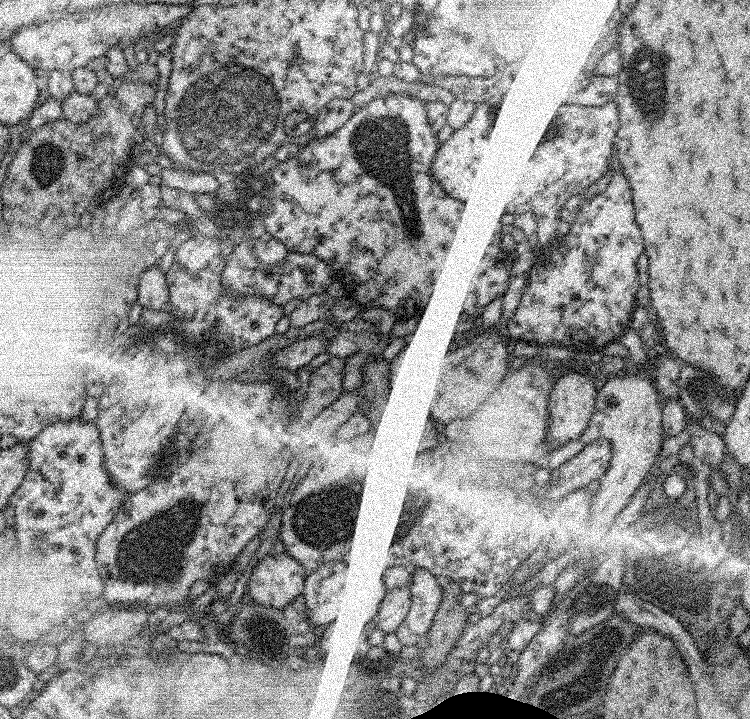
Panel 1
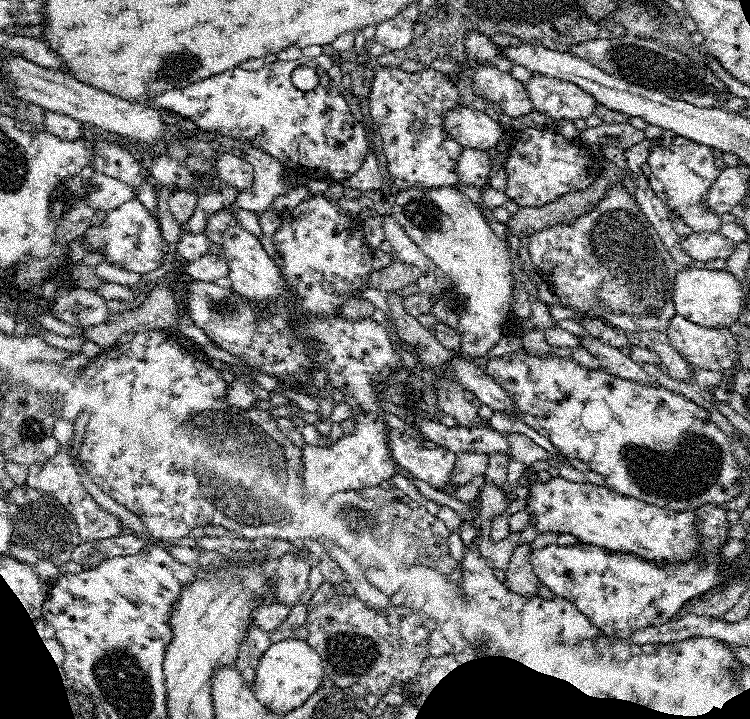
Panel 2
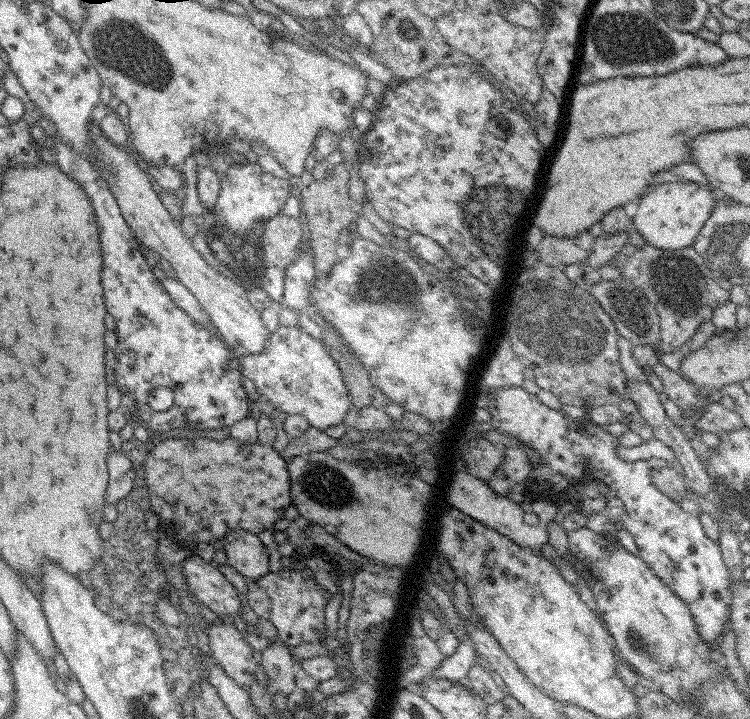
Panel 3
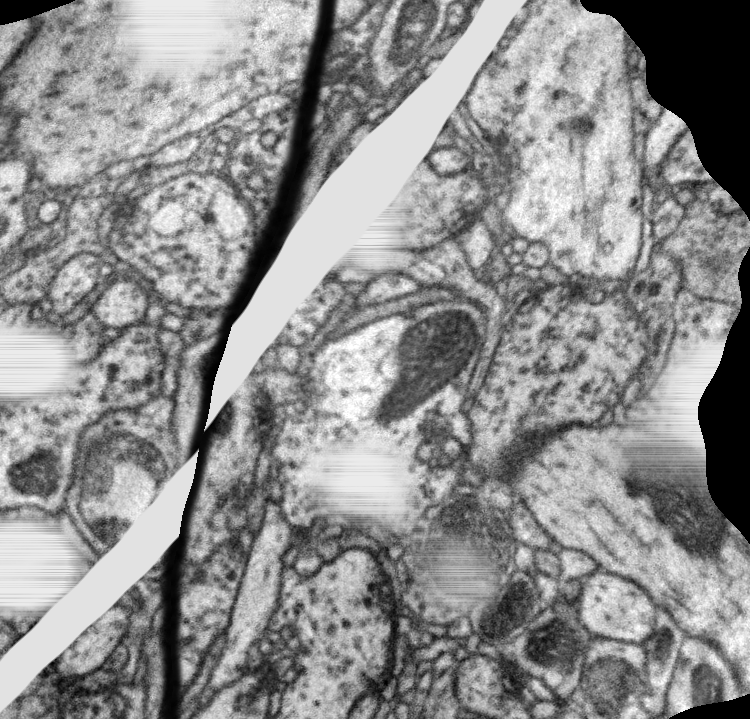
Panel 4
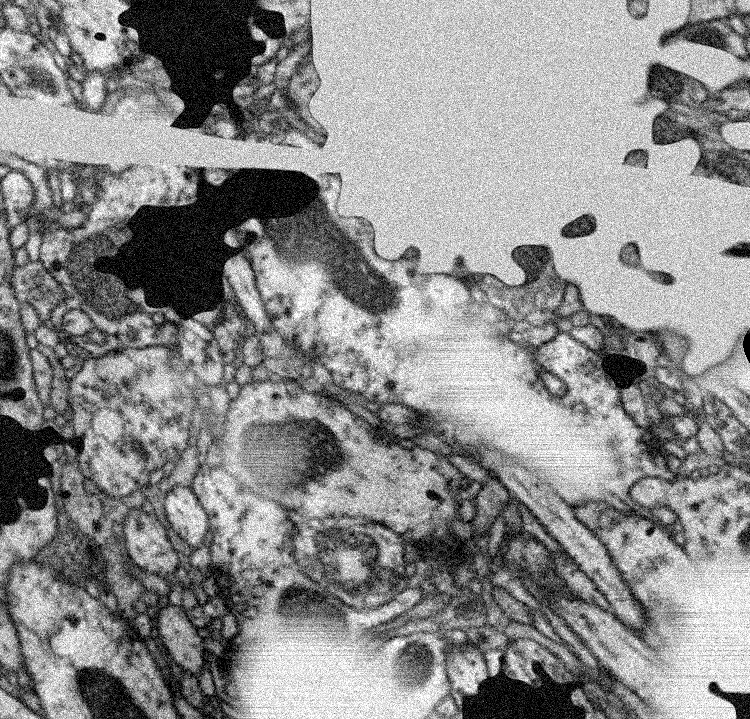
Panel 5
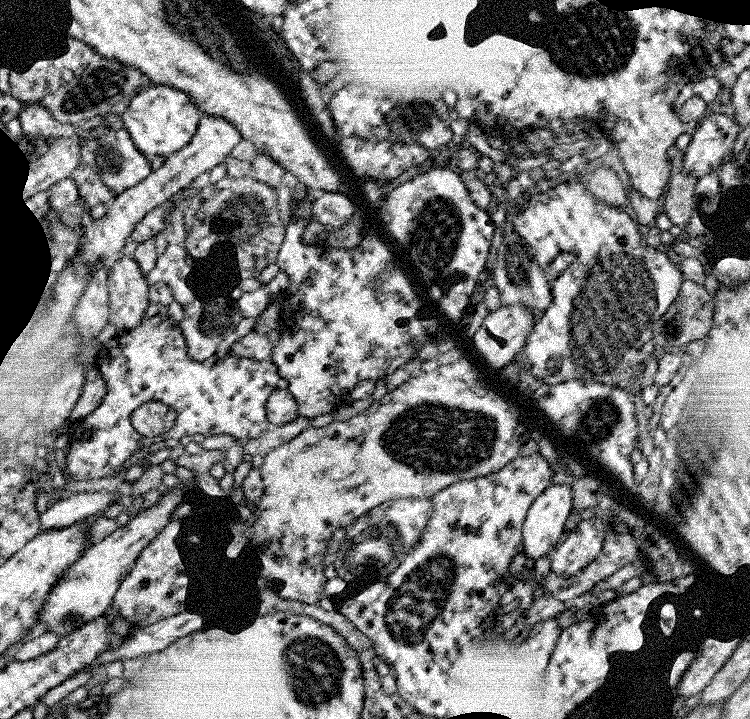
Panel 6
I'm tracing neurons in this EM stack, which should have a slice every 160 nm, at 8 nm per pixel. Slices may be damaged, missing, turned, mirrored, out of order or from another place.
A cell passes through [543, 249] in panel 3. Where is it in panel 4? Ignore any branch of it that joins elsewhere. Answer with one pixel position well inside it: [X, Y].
[525, 529]

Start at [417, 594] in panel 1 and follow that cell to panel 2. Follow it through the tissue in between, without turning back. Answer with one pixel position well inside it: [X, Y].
[731, 188]

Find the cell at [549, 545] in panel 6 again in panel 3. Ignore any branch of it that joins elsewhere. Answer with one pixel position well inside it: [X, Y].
[246, 553]

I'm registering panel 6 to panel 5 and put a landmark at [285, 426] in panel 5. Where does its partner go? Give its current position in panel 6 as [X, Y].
[463, 403]

